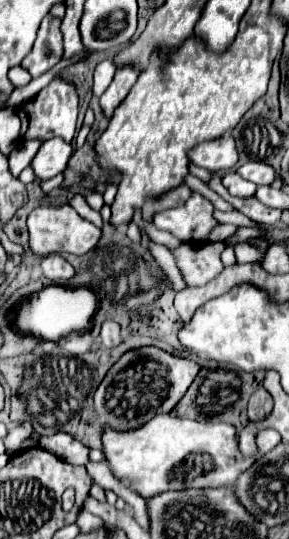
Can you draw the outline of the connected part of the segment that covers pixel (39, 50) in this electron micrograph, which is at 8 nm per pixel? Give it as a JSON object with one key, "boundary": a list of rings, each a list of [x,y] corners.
{"boundary":[[[44,16],[38,28],[38,38],[32,52],[22,60],[22,66],[30,72],[32,78],[48,72],[62,58],[62,32],[60,20],[54,16]]]}

